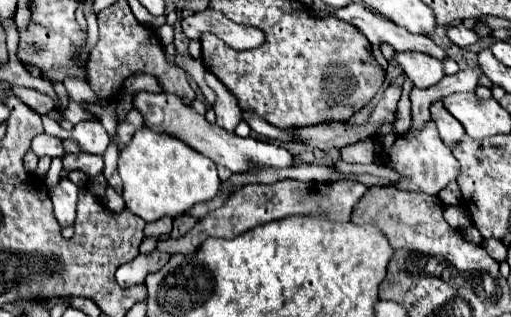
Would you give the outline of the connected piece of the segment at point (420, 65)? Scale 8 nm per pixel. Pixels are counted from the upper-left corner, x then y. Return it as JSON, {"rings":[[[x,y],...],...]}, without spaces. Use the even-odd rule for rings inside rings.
{"rings":[[[403,51],[395,53],[393,59],[401,65],[405,75],[415,83],[415,87],[421,89],[435,85],[445,75],[441,61],[431,55],[423,55],[417,51]]]}

